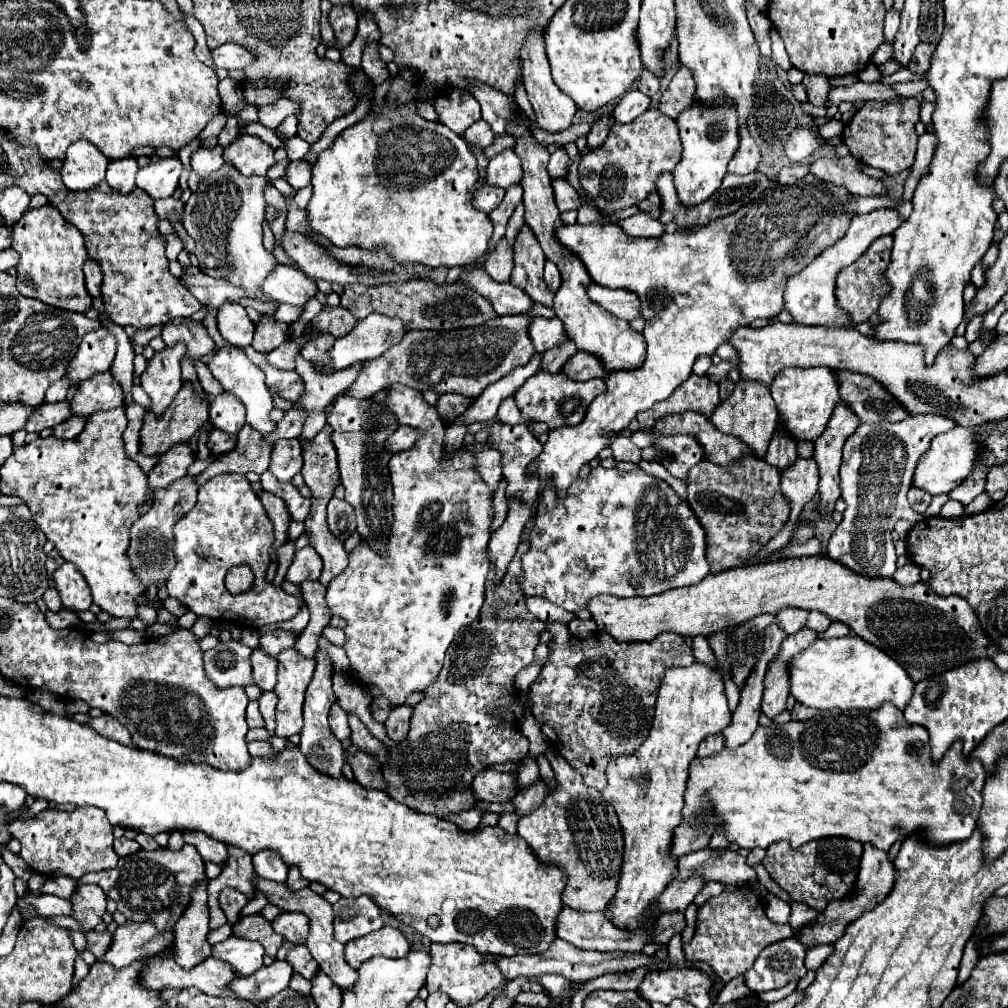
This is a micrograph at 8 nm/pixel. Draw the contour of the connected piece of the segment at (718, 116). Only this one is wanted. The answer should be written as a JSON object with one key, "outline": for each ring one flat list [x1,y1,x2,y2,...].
{"outline":[[693,102,675,118,683,152,679,166,673,170,673,182,679,194,679,200,685,206,705,202,719,186,727,174,727,164,739,148,739,120,737,108,733,104,705,104]]}

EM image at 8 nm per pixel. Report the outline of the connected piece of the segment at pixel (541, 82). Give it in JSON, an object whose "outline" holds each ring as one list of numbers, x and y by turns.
{"outline":[[531,30,527,36,527,44,521,50,521,60,523,60,523,86,527,90,529,102,533,106,533,112,537,116,537,126,547,130,547,132,561,132,567,130,573,122,573,116,577,112,575,102,571,102,571,98,567,98,567,94,563,94,553,78,551,78,551,68,547,62,547,54,545,54,545,42,543,42,543,34,539,30]]}

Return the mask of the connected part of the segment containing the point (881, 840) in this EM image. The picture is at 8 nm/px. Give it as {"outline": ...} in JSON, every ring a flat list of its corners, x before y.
{"outline":[[887,704,881,706,879,710,821,710,817,716,809,718,809,720,791,720,787,724,771,724,769,728,765,726,757,726,757,730,753,732,751,740,741,744,739,748,723,748,719,754,709,756,707,760,703,758,695,758,691,762,691,776,689,776,689,796,685,796,685,808,683,808,683,822,687,822,687,826,691,826,693,830,701,830,705,832,707,826,713,826,713,832,717,832,723,826,725,838,731,844,737,844,739,848,769,848,775,842,783,842,787,840,793,848,799,848,811,840,817,838,825,838,825,836,845,836,851,840,859,840,859,842,873,842,877,848,881,850,889,850,893,846,893,842,903,840,909,832,915,832,919,828,923,836,933,842,933,844,951,844,951,842,959,842,959,840,967,840,975,826,977,826,977,818,981,812,981,790,985,784,985,770,981,766,979,760,973,760,973,764,963,758,962,742,955,742,951,746,951,754,947,754,947,758,943,758,943,762,939,762,939,766,935,766,931,762,931,748,929,748,929,738,927,738,927,730,923,730,921,726,909,724,903,718,901,710,895,710,895,706]]}

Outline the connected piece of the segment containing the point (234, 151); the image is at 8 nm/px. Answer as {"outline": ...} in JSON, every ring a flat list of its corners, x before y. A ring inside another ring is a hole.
{"outline":[[241,134,225,148,223,160,235,166,245,176,253,176,253,174,265,176,267,168,275,164,273,152,275,150,269,144,265,144,259,136]]}

